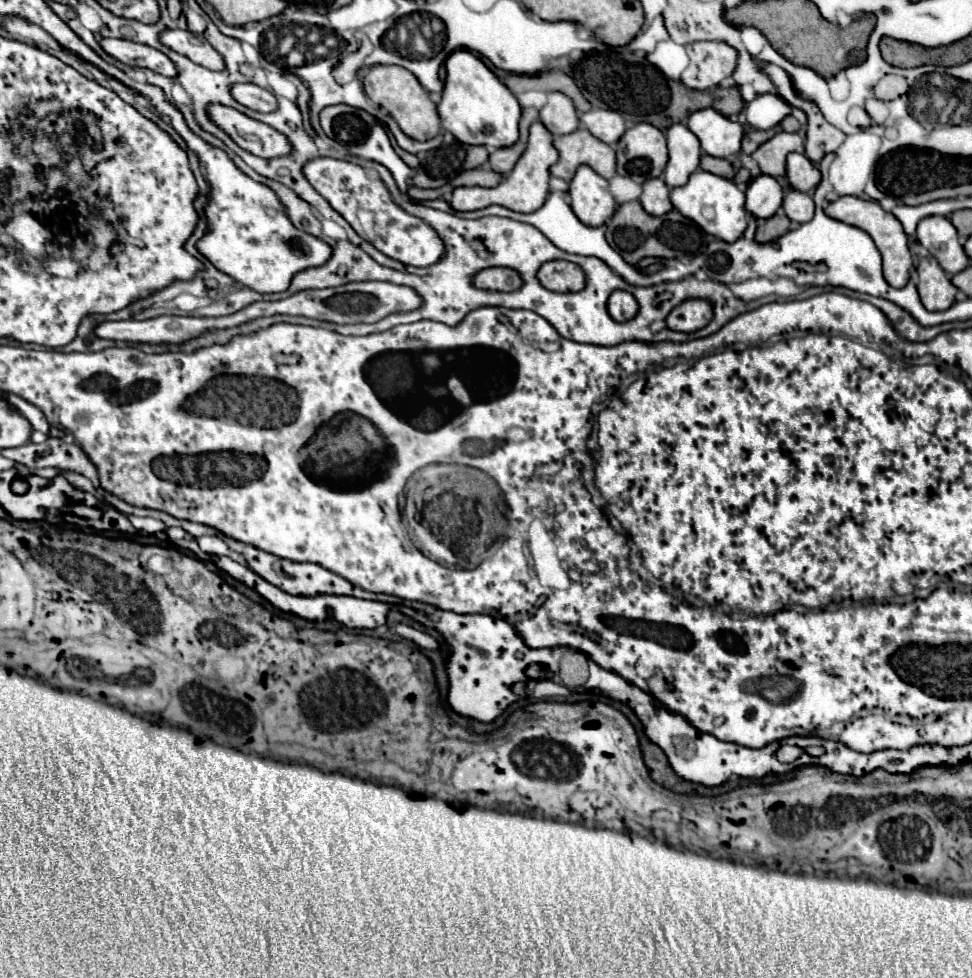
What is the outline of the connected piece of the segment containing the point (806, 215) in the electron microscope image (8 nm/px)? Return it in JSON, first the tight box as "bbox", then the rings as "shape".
{"bbox":[782,190,814,224],"shape":[[[788,190],[784,196],[782,208],[786,216],[798,224],[812,220],[814,216],[814,200],[806,192],[800,192],[800,190]]]}

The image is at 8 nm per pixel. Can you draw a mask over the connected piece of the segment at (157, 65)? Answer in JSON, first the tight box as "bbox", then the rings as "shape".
{"bbox":[98,38,176,76],"shape":[[[100,38],[98,42],[102,46],[102,50],[106,54],[110,54],[112,58],[116,58],[118,62],[132,66],[132,68],[148,68],[154,70],[162,76],[176,76],[176,66],[172,64],[172,60],[162,54],[156,48],[150,48],[146,44],[138,44],[138,42],[130,42],[130,40],[116,40],[116,38]]]}

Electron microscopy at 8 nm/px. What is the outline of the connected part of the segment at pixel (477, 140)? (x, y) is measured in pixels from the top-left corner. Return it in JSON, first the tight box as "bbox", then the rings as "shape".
{"bbox":[438,50,520,148],"shape":[[[456,50],[446,60],[446,80],[438,104],[442,126],[462,144],[482,144],[490,148],[508,148],[518,140],[520,104],[514,94],[486,68],[486,64],[468,50]]]}

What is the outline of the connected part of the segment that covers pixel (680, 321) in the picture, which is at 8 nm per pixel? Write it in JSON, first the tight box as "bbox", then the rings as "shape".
{"bbox":[666,300,712,332],"shape":[[[686,300],[676,306],[668,318],[666,328],[676,332],[696,332],[712,320],[712,306],[706,300]]]}

